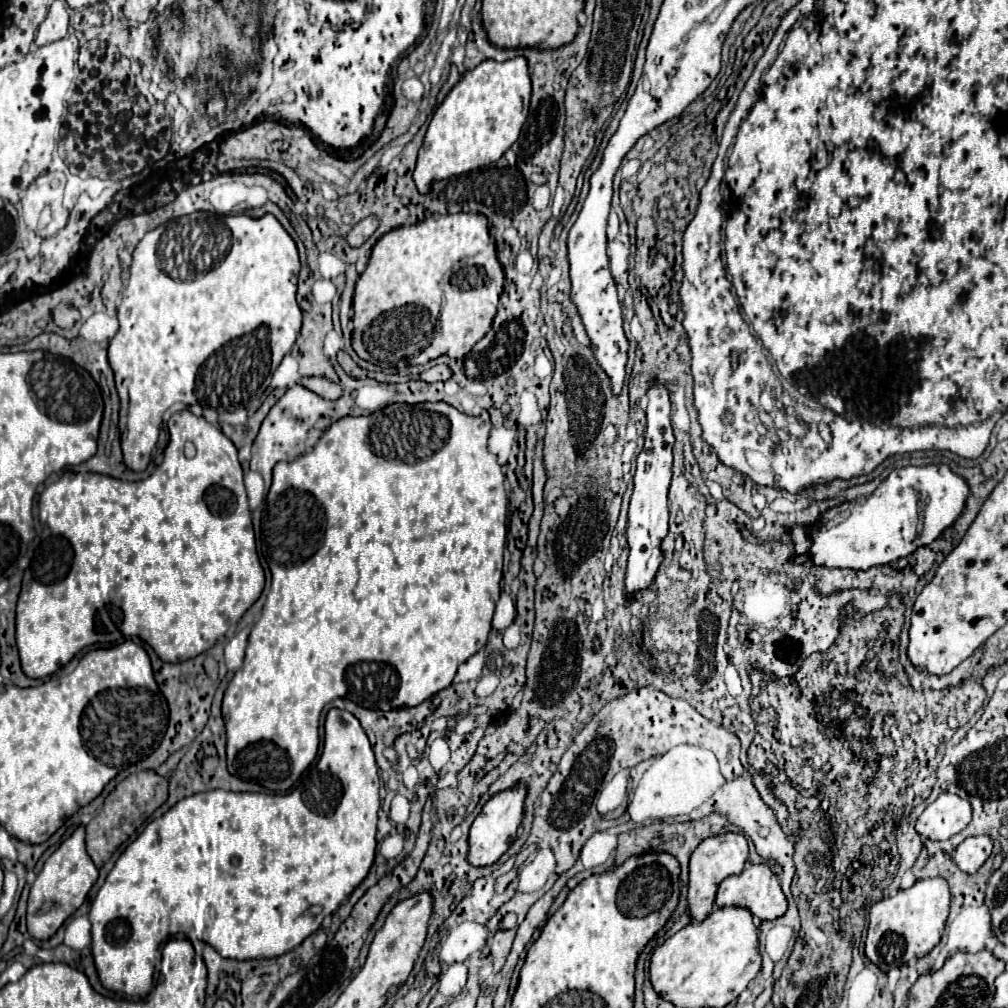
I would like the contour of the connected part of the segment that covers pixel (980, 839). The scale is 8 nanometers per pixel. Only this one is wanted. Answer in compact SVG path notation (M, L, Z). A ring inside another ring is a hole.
M974 835L966 837L954 853L956 865L966 873L976 873L978 867L990 857L992 853L992 839L988 835Z

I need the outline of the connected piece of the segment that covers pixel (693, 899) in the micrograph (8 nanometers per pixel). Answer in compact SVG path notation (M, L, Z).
M722 833L720 837L708 837L700 843L700 849L690 857L690 883L688 883L688 913L692 919L702 921L714 909L714 897L718 885L736 873L742 873L748 861L748 843L744 835Z

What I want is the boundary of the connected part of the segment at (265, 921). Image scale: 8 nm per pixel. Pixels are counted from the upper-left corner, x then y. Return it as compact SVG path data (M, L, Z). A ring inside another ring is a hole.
M330 709L324 721L324 749L316 763L316 769L320 773L310 773L308 779L300 787L296 787L288 795L264 795L264 793L232 793L224 789L204 791L196 793L192 797L180 799L174 807L170 807L162 817L152 819L144 831L124 849L124 853L114 863L112 871L108 873L104 885L98 889L94 901L90 903L90 923L92 923L92 956L100 983L110 991L126 993L128 997L146 997L152 989L152 975L154 965L158 957L158 949L162 943L168 941L170 935L194 932L193 938L197 938L208 945L212 945L222 957L226 959L270 959L280 957L292 949L296 949L308 935L318 931L322 919L330 915L348 895L364 881L368 875L372 863L374 863L374 851L376 851L376 823L378 823L378 811L380 811L380 777L378 777L378 765L370 747L370 741L360 725L360 721L344 711L344 709ZM310 905L320 905L322 911L318 915L304 915L304 911Z

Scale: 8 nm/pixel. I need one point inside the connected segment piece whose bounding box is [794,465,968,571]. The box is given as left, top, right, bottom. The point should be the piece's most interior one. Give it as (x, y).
(913, 505)

